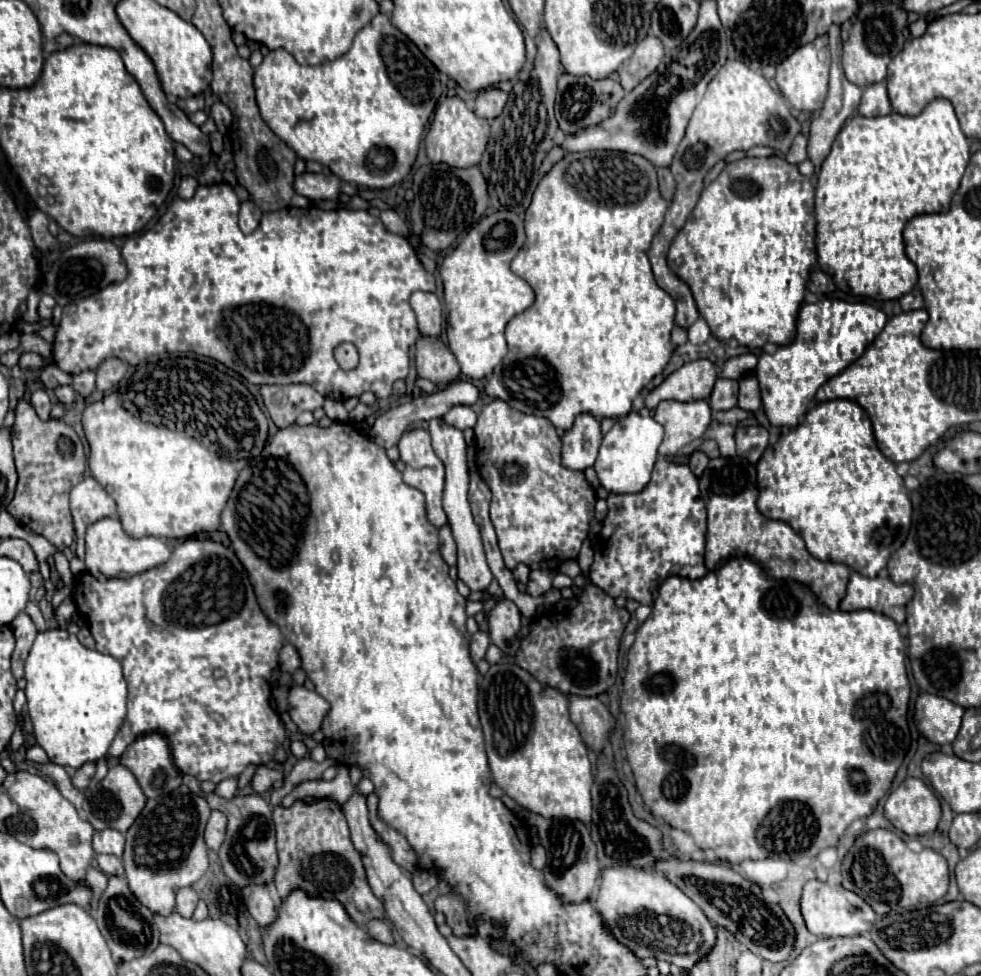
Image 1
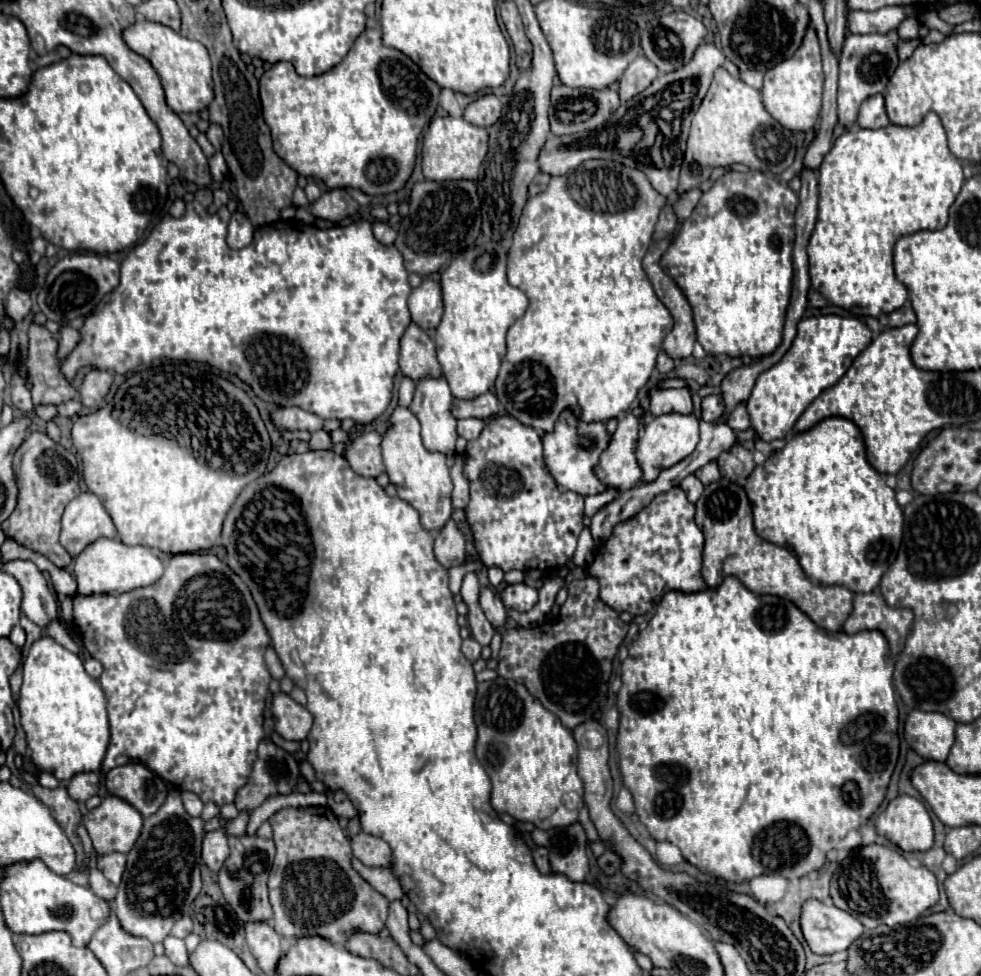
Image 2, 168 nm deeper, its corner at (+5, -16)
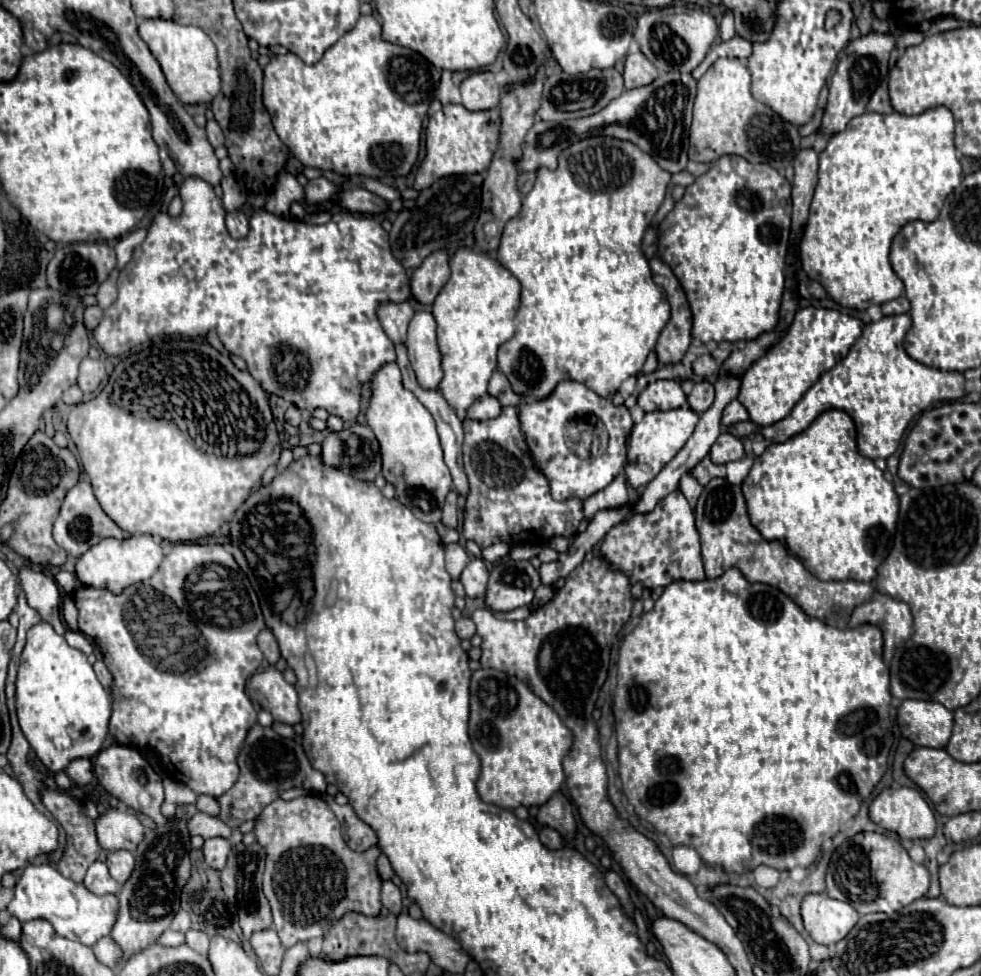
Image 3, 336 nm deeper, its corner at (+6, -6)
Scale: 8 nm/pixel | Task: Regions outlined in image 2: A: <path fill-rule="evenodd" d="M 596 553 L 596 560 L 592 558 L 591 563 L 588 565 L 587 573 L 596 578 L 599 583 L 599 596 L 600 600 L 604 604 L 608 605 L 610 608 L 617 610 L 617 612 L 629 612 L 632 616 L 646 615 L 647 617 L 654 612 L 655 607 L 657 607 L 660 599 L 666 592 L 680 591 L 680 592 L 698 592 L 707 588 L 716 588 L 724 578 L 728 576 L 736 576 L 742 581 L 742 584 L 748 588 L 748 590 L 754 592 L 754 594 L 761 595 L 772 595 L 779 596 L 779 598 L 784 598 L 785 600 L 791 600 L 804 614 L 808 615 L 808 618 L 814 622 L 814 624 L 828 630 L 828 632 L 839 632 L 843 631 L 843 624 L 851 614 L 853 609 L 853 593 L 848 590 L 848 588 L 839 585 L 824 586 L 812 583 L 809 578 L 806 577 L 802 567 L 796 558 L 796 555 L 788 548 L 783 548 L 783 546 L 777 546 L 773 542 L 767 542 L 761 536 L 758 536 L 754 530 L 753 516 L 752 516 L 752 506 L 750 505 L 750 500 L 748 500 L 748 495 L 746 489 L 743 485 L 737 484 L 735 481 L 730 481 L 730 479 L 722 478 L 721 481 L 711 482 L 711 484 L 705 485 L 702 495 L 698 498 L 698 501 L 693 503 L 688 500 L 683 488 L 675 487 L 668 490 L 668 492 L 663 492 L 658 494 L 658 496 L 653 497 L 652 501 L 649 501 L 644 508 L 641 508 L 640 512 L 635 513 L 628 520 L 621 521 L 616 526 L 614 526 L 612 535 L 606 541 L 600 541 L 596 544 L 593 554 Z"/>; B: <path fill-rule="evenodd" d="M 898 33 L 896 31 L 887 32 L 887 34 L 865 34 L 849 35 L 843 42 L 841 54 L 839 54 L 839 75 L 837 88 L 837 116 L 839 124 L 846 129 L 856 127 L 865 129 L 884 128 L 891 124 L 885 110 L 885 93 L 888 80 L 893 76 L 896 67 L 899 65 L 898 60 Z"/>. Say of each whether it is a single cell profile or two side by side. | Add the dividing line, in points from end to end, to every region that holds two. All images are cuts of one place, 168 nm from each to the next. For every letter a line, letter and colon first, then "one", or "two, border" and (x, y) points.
A: two, border (695, 503), (694, 521), (703, 536), (700, 575), (707, 586)
B: two, border (882, 93), (870, 95), (859, 106), (856, 125)

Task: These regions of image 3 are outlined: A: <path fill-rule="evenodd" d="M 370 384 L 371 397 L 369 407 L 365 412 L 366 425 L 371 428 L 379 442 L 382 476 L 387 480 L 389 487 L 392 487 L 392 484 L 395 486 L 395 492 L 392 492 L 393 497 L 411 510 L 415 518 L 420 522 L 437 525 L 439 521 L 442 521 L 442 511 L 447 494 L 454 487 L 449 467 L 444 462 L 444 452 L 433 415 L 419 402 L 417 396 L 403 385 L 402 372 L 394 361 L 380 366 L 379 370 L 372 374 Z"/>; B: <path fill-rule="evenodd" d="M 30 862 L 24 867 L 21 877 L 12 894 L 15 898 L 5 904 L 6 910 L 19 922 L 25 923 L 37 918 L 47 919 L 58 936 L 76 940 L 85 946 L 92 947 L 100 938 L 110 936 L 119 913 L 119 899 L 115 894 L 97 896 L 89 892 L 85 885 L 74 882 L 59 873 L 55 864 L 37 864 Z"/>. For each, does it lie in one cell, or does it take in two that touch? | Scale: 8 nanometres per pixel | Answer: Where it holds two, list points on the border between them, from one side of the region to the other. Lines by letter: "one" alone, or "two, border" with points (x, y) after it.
A: one
B: one

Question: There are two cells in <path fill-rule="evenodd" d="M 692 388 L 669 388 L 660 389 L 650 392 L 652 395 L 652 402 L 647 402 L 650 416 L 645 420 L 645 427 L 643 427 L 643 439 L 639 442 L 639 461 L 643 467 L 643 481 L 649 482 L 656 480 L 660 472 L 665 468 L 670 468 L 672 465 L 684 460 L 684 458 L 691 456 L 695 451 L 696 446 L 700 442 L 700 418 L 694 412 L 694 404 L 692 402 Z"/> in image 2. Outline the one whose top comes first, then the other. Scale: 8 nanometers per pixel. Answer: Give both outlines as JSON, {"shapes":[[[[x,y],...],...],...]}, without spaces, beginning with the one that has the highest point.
{"shapes":[[[[669,388],[650,392],[652,402],[647,402],[651,417],[664,414],[692,414],[694,404],[692,402],[692,388]]],[[[664,414],[662,416],[651,417],[645,420],[643,427],[643,439],[639,442],[639,461],[643,467],[643,481],[656,480],[660,472],[665,468],[691,456],[696,446],[700,442],[700,418],[696,414]]]]}

